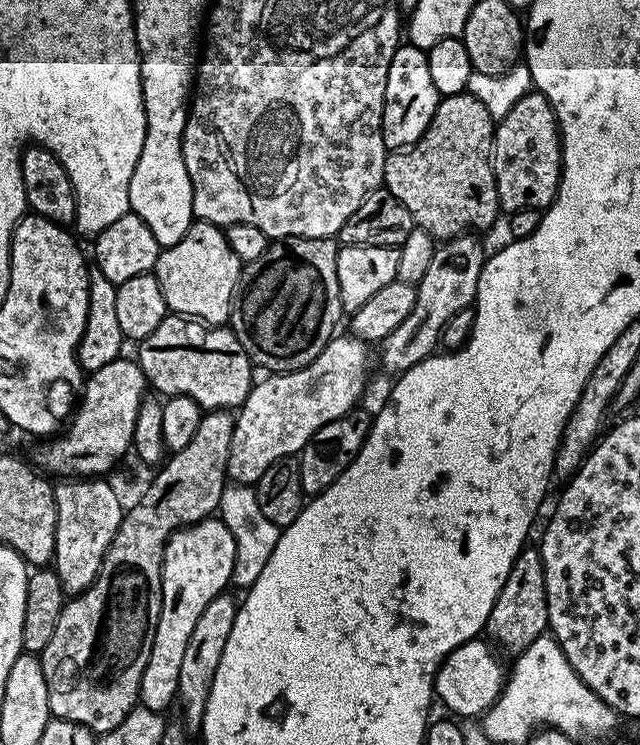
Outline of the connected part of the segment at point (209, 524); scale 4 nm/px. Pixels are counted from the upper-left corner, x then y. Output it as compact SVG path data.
M219 518L200 520L189 524L187 528L170 537L164 547L164 573L162 574L162 610L158 618L158 626L154 634L154 646L150 650L150 662L146 662L146 670L142 670L139 703L156 713L163 713L164 708L173 706L179 690L179 671L182 665L182 654L186 644L197 625L198 618L216 596L229 587L231 571L234 570L235 540L234 535L227 529Z

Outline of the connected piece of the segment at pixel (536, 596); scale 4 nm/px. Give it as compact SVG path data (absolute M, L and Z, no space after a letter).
M525 546L521 548L514 566L510 566L510 574L500 588L498 598L494 602L494 610L490 610L486 636L497 649L505 648L506 651L512 652L511 654L519 654L526 650L526 646L530 646L530 642L534 642L534 638L545 635L548 631L548 595L544 563L539 547Z

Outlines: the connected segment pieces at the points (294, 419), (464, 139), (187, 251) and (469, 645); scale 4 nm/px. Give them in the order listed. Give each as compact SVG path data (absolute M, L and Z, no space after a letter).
M336 334L305 368L257 379L235 413L236 425L228 459L229 481L254 486L284 456L296 456L326 422L334 422L357 407L368 380L368 348L351 334Z
M467 91L443 97L420 141L410 148L392 150L385 155L383 187L394 194L394 198L398 198L406 210L410 210L413 225L426 230L437 242L480 230L476 228L488 228L495 222L496 215L502 212L496 179L492 173L493 135L494 121L490 110L486 110L478 98L469 96Z
M196 220L182 239L161 251L154 275L158 286L162 286L162 298L166 298L169 313L209 326L224 326L229 323L241 267L240 259L230 250L225 229L219 224Z
M480 638L468 640L458 646L442 661L436 672L435 699L439 703L441 700L450 711L457 712L452 713L457 717L483 717L488 707L500 697L500 690L506 679L505 669L500 669L500 660L495 654L497 655L493 645Z

